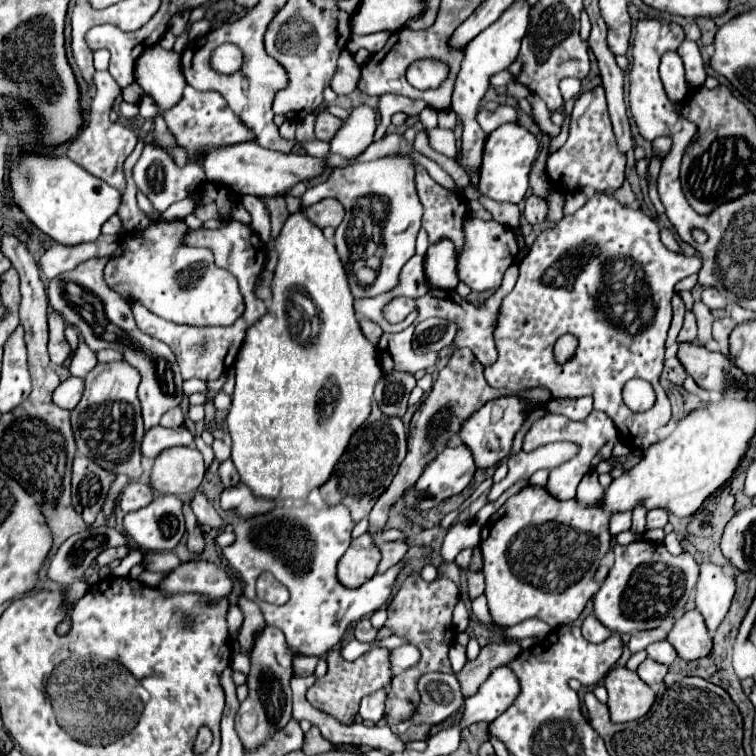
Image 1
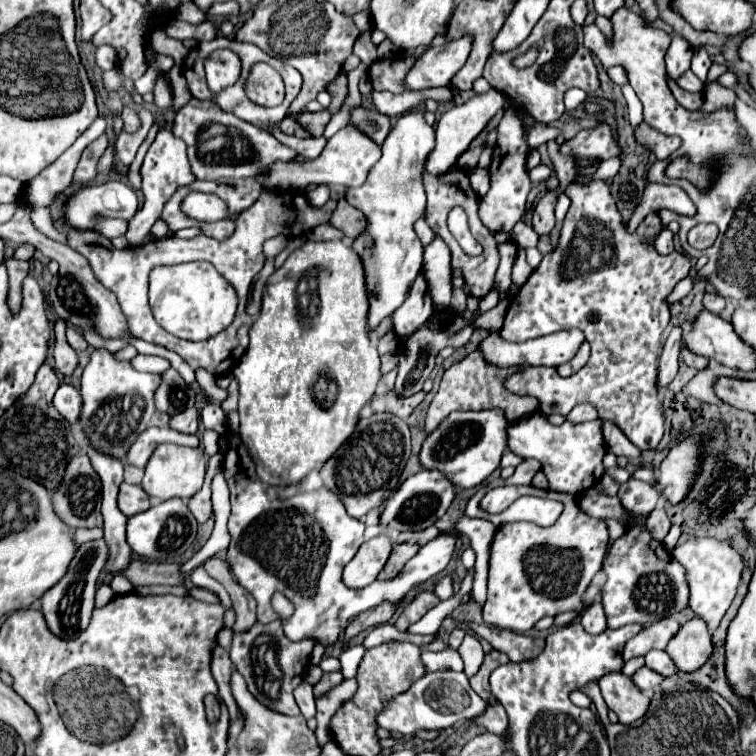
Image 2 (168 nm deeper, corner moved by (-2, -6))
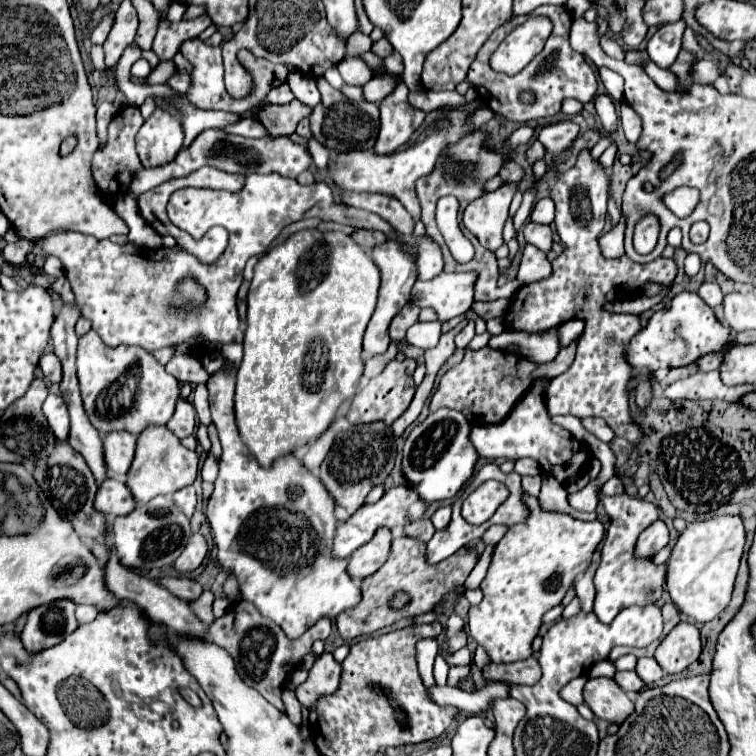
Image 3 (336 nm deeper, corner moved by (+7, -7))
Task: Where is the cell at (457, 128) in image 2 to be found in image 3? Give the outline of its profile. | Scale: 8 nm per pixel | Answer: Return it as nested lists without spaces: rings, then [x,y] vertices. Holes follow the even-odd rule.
[[[452,111],[452,113],[442,113],[442,117],[450,119],[450,125],[442,131],[436,131],[432,135],[428,135],[422,143],[402,149],[398,153],[392,155],[376,155],[372,151],[350,151],[350,153],[332,153],[330,157],[330,173],[332,179],[336,181],[336,185],[340,189],[348,189],[348,191],[370,191],[370,193],[386,193],[396,197],[414,219],[420,219],[420,203],[416,197],[416,189],[414,183],[418,177],[428,175],[434,165],[436,165],[436,157],[440,155],[440,151],[448,145],[448,143],[456,143],[460,139],[460,135],[466,135],[472,131],[472,127],[468,125],[466,117],[470,113],[462,113],[462,111]]]

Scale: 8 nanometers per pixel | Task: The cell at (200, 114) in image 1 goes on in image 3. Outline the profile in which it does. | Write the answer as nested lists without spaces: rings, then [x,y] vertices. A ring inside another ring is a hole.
[[[208,129],[204,133],[200,133],[194,143],[188,149],[182,149],[176,159],[164,167],[154,167],[152,171],[144,169],[140,171],[132,185],[130,185],[130,193],[132,195],[142,195],[144,191],[164,183],[170,177],[184,177],[204,165],[222,169],[226,173],[240,173],[240,175],[250,175],[250,173],[280,173],[284,177],[298,177],[302,171],[310,169],[312,165],[312,155],[308,151],[306,145],[294,143],[290,137],[278,137],[278,139],[246,139],[246,137],[238,137],[238,135],[226,135],[218,129]]]

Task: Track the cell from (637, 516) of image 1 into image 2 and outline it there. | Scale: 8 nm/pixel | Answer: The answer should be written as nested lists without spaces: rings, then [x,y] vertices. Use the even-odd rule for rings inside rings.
[[[633,478],[625,484],[621,484],[617,496],[621,498],[625,510],[639,514],[639,516],[649,514],[659,500],[659,492],[651,484],[639,482],[639,480],[633,480]]]

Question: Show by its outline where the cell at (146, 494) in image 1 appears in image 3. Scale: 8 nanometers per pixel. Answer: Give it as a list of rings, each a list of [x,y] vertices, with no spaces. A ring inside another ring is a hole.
[[[106,479],[98,487],[98,493],[94,497],[94,509],[112,517],[128,515],[134,511],[134,507],[136,507],[136,501],[132,493],[128,491],[126,483],[118,479]]]

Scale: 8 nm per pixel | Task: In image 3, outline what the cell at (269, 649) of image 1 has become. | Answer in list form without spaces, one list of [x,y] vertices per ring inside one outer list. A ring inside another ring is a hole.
[[[240,599],[240,601],[234,601],[222,617],[214,619],[214,623],[208,629],[208,635],[210,635],[210,641],[214,641],[216,645],[220,645],[232,655],[240,677],[250,687],[254,687],[268,703],[284,711],[284,703],[280,699],[282,685],[292,675],[292,671],[300,665],[302,657],[306,653],[312,653],[312,643],[316,639],[326,639],[330,635],[330,625],[332,625],[332,619],[320,619],[302,637],[288,639],[276,623],[272,623],[270,619],[264,619],[260,611],[252,607],[252,603]]]

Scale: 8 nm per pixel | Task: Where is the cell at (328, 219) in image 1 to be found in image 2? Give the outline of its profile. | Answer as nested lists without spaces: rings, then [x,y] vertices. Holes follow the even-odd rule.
[[[339,200],[337,208],[331,214],[329,224],[339,228],[345,234],[347,242],[353,242],[365,228],[365,216],[353,206],[349,206],[345,200]]]

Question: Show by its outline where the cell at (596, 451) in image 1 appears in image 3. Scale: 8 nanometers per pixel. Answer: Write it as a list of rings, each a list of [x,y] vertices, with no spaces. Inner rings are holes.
[[[548,377],[538,379],[532,385],[532,391],[528,391],[528,395],[524,395],[524,399],[516,403],[508,419],[504,419],[502,423],[472,427],[470,439],[472,439],[472,447],[476,447],[476,453],[480,457],[486,459],[506,457],[512,461],[522,457],[532,457],[540,463],[544,473],[550,473],[560,483],[564,483],[570,477],[586,471],[590,463],[590,451],[568,429],[552,423],[548,415],[548,407],[544,407],[544,383],[548,383]]]

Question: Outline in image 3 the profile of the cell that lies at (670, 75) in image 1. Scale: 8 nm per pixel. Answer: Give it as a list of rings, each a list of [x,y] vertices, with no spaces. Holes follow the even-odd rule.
[[[678,21],[674,25],[662,25],[652,35],[652,39],[648,41],[646,51],[648,51],[648,57],[658,67],[668,69],[676,61],[676,57],[678,57],[678,53],[682,49],[682,33],[684,33],[686,27],[684,21]]]

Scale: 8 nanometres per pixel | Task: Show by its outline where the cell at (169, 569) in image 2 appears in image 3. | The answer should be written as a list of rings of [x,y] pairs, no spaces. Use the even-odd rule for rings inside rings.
[[[162,577],[158,579],[172,595],[184,599],[184,601],[196,601],[202,595],[202,585],[192,579],[178,579],[178,577]]]

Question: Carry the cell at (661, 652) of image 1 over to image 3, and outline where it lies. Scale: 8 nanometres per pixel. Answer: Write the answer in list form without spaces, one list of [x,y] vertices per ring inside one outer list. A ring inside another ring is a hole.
[[[650,657],[650,659],[638,659],[638,665],[636,665],[636,673],[640,675],[640,679],[646,683],[646,685],[652,685],[652,683],[656,683],[658,679],[662,679],[662,669],[660,669],[660,665],[656,663],[656,659],[654,657]]]

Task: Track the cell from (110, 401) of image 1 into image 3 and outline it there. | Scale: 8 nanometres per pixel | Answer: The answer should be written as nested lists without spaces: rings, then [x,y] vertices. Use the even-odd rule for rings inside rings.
[[[88,331],[80,337],[78,353],[76,353],[76,367],[78,367],[78,379],[80,379],[80,391],[86,407],[86,415],[90,423],[100,431],[128,431],[132,435],[138,435],[148,423],[162,423],[166,425],[174,413],[174,405],[180,395],[180,381],[164,371],[164,367],[154,359],[152,353],[144,351],[142,347],[132,345],[120,345],[116,349],[106,347],[102,339],[96,335],[96,331]]]

